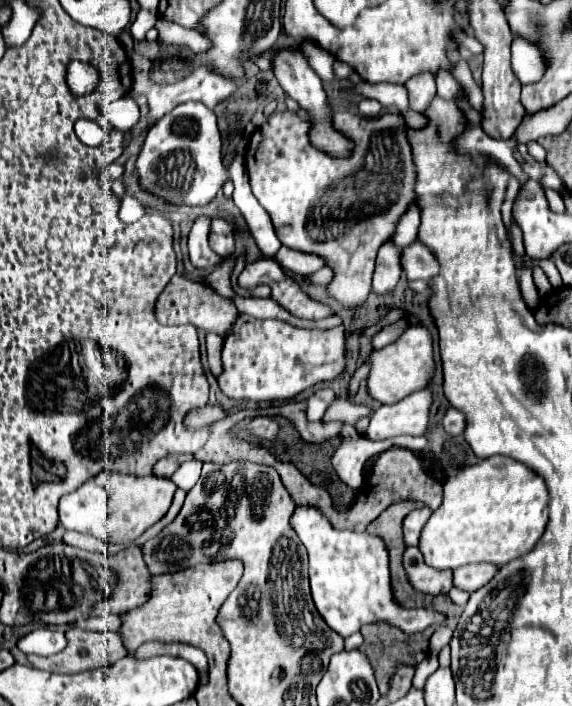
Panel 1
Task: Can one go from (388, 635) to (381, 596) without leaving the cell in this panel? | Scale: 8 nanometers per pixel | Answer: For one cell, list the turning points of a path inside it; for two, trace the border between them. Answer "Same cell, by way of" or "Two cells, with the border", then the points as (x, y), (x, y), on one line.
Two cells, with the border (360, 631), (365, 625), (375, 623), (388, 623), (390, 626), (400, 628), (407, 635), (424, 633), (429, 627), (434, 627)

